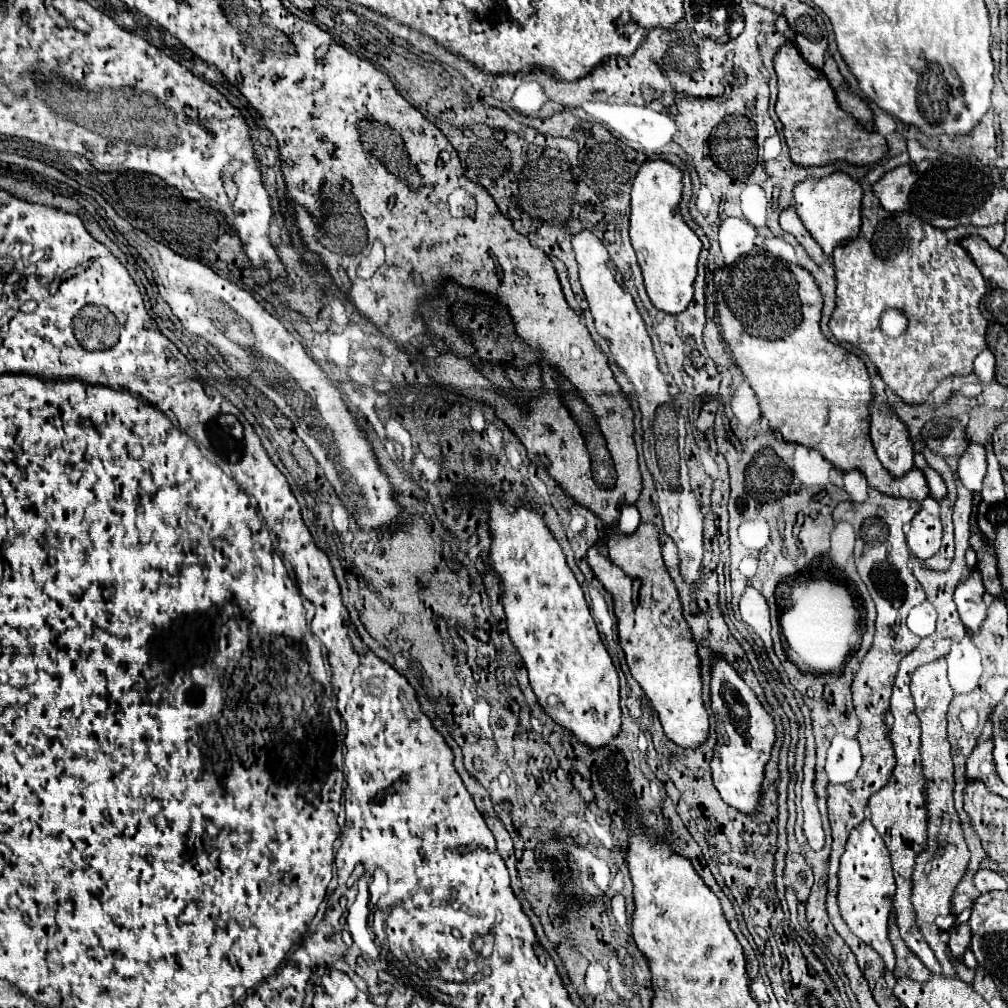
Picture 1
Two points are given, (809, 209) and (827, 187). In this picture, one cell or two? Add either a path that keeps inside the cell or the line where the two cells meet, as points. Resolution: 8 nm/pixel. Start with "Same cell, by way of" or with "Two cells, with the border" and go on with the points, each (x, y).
Same cell, by way of (816, 196)

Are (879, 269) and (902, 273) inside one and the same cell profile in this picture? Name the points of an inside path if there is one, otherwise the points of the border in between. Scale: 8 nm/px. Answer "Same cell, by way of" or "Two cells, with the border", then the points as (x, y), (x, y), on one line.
Same cell, by way of (890, 273)

